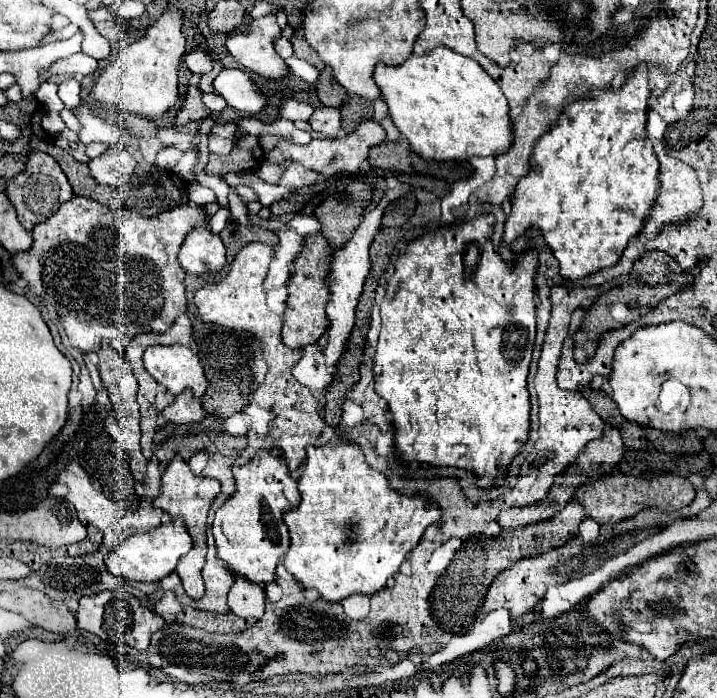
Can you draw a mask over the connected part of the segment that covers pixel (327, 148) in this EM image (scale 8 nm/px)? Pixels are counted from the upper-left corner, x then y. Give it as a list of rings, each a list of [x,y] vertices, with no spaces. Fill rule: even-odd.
[[[366,120],[360,122],[358,128],[352,134],[340,136],[336,140],[312,140],[306,146],[296,146],[292,142],[278,142],[276,148],[272,152],[266,154],[266,162],[270,164],[282,164],[282,160],[292,160],[292,162],[300,162],[304,164],[308,170],[318,172],[320,176],[338,176],[338,174],[354,174],[360,170],[360,164],[368,158],[368,150],[372,146],[378,146],[386,140],[386,130],[374,122],[374,120]]]

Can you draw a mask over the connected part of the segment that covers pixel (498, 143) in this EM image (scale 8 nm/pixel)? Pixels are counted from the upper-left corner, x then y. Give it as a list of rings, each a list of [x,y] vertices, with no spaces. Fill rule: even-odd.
[[[438,46],[424,56],[412,54],[402,66],[388,68],[380,64],[374,72],[374,80],[382,90],[390,116],[402,136],[412,144],[412,150],[426,160],[470,160],[474,156],[498,156],[504,154],[514,140],[512,122],[508,116],[508,100],[500,86],[482,70],[482,66],[446,46]]]

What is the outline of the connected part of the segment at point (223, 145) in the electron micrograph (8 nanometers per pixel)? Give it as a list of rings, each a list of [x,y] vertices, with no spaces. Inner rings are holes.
[[[210,136],[208,138],[208,150],[214,152],[214,154],[230,154],[232,148],[234,148],[234,142],[232,140],[216,138],[216,136]]]

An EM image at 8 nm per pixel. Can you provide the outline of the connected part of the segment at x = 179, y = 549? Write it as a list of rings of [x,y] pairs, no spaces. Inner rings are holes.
[[[182,520],[160,524],[158,528],[142,534],[130,536],[126,542],[122,542],[118,548],[110,550],[106,556],[108,570],[124,580],[136,580],[136,582],[158,582],[164,576],[172,574],[180,562],[182,556],[186,556],[192,548],[192,538],[182,526]]]

